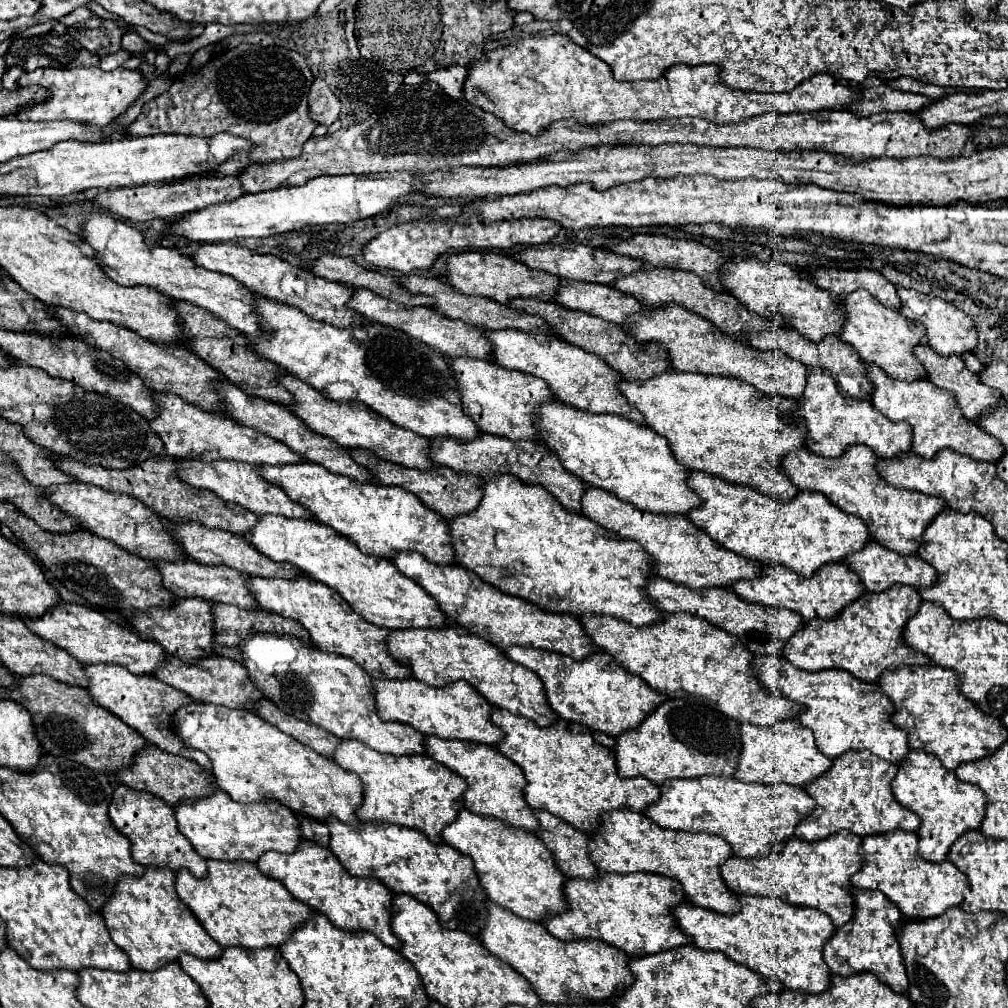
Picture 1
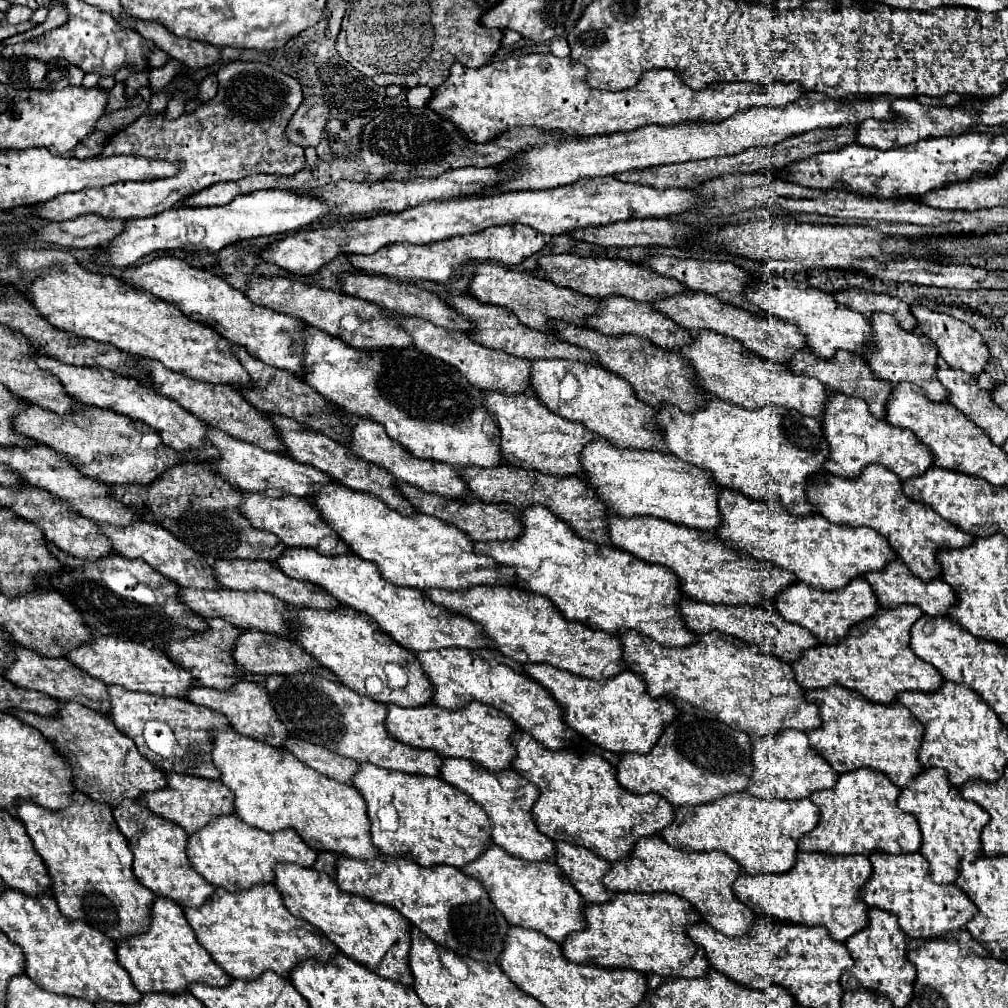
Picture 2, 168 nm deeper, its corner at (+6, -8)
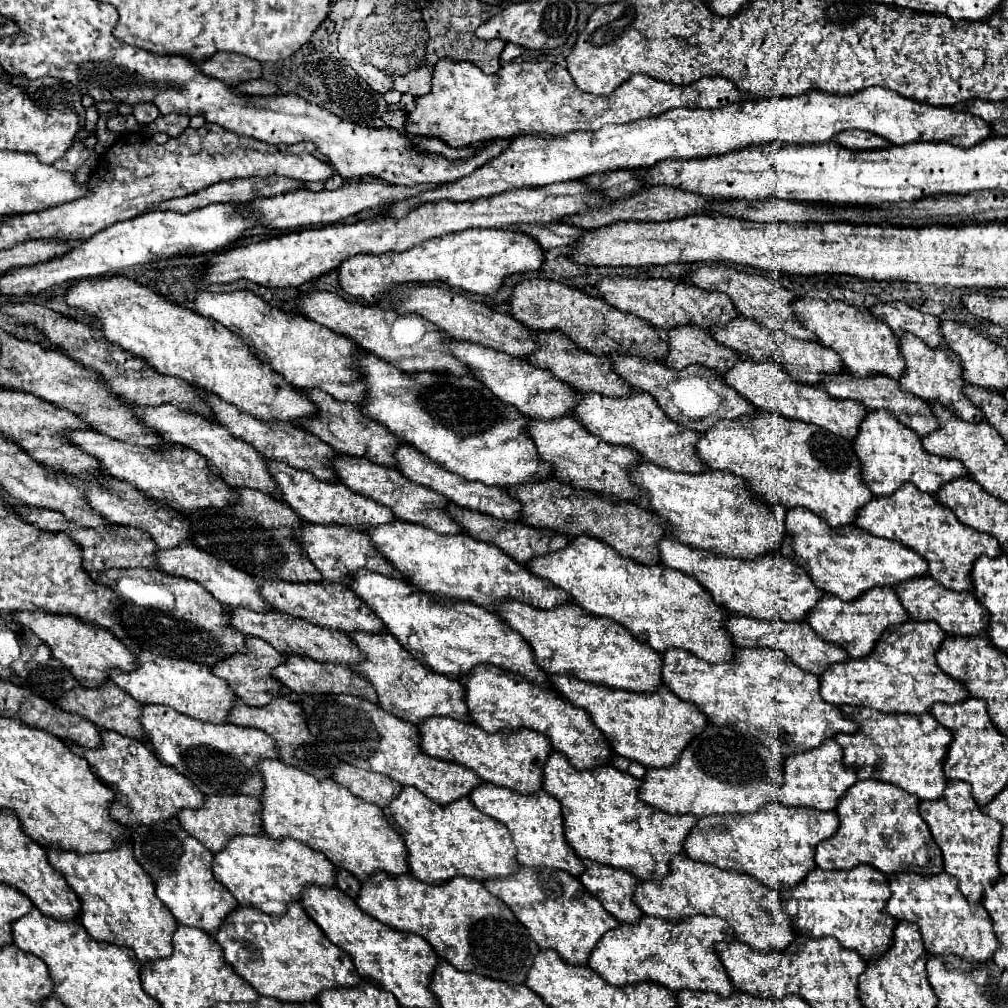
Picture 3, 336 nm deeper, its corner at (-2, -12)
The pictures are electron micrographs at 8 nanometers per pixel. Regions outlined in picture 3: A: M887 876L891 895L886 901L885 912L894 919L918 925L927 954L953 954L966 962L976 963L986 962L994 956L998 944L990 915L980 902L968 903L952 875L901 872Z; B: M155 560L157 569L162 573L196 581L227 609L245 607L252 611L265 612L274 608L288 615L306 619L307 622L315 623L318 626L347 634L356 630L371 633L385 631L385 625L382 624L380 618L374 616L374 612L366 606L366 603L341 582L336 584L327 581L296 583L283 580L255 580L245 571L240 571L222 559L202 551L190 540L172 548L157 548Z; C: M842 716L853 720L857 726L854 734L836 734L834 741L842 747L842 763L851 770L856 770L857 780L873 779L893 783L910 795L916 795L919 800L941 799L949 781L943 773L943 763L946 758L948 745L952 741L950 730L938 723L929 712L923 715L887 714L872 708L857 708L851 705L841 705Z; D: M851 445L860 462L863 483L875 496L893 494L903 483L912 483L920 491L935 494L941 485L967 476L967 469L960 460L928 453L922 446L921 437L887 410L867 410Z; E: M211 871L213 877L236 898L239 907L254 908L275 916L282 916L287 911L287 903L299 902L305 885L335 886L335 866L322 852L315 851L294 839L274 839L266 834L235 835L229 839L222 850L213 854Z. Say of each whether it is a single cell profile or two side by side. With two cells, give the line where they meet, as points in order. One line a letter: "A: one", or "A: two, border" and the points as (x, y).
A: one
B: two, border (262, 581), (258, 592), (271, 607)
C: one
D: one
E: one

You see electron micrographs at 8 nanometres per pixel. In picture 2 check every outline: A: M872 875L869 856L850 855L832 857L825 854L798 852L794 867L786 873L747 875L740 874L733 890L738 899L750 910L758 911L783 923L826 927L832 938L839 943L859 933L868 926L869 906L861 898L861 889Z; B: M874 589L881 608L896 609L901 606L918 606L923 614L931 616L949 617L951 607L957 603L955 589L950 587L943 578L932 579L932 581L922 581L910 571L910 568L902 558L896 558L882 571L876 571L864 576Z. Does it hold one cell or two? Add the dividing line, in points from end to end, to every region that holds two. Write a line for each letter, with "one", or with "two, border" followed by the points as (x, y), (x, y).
A: one
B: one

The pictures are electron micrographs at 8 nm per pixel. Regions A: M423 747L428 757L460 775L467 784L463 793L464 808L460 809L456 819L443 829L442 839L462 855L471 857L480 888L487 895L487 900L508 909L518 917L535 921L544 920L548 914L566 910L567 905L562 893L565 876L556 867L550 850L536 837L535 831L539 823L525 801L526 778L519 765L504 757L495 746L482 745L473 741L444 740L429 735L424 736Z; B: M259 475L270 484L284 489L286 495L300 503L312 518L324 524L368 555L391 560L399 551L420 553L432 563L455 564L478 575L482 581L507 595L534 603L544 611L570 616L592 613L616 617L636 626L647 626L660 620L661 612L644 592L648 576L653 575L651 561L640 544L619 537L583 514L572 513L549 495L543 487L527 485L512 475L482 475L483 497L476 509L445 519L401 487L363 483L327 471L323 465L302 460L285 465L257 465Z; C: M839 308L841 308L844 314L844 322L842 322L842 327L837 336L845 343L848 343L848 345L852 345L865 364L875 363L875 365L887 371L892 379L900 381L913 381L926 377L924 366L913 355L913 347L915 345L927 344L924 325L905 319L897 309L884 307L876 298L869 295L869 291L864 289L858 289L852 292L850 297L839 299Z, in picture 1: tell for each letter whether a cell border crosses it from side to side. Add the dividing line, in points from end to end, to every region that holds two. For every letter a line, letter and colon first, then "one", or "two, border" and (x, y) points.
A: two, border (464, 808), (466, 807), (478, 814), (502, 818), (514, 825), (534, 832)
B: two, border (445, 519), (450, 541), (455, 563)
C: one

